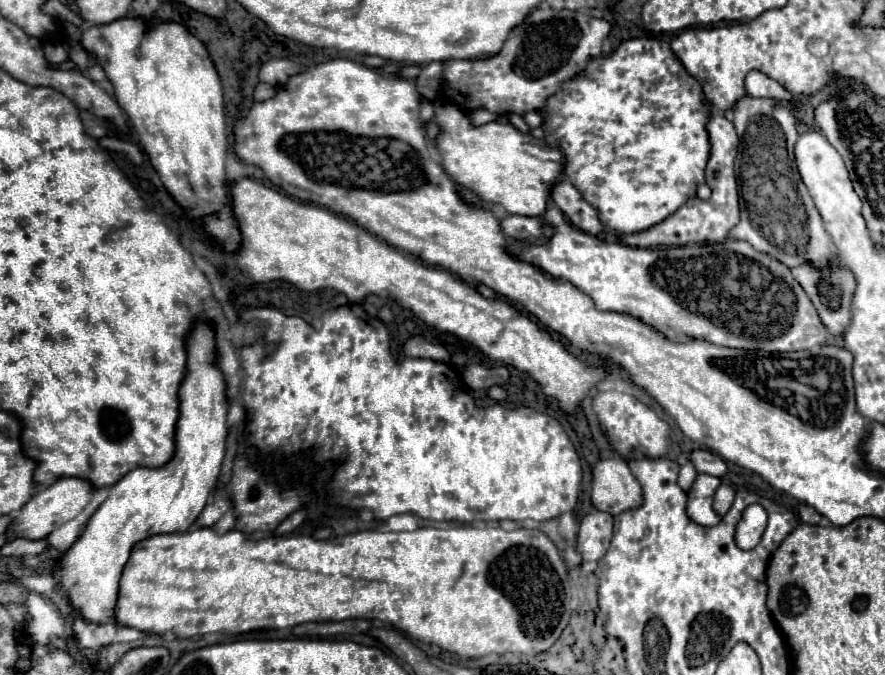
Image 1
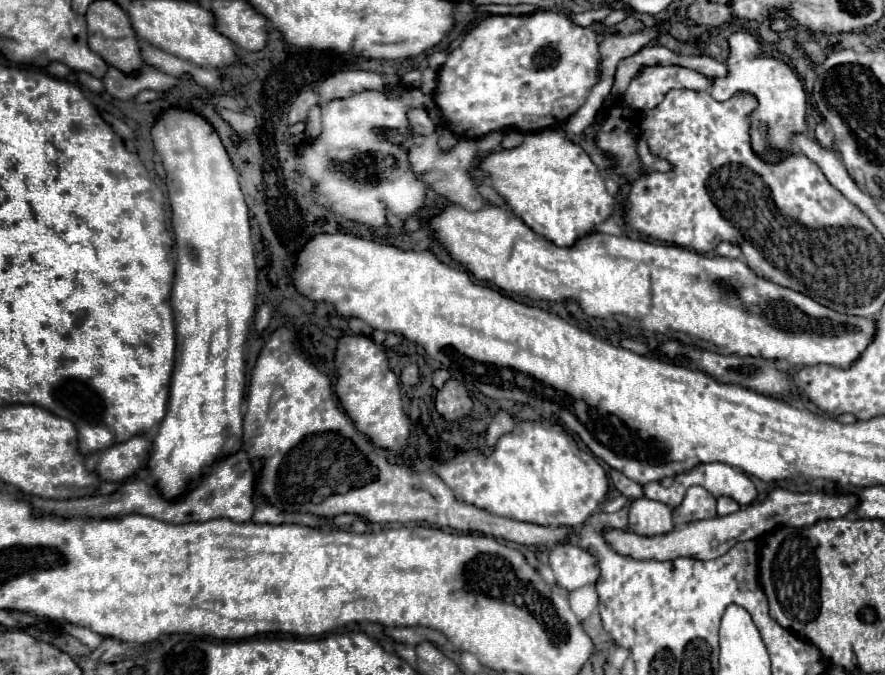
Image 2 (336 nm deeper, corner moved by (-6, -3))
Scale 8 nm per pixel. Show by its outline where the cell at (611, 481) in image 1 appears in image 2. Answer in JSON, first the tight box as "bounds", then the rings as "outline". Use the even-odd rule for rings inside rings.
{"bounds":[628,496,672,536],"outline":[[[646,496],[632,500],[628,514],[628,530],[642,536],[656,536],[670,532],[672,528],[672,510],[666,504],[650,500]]]}

